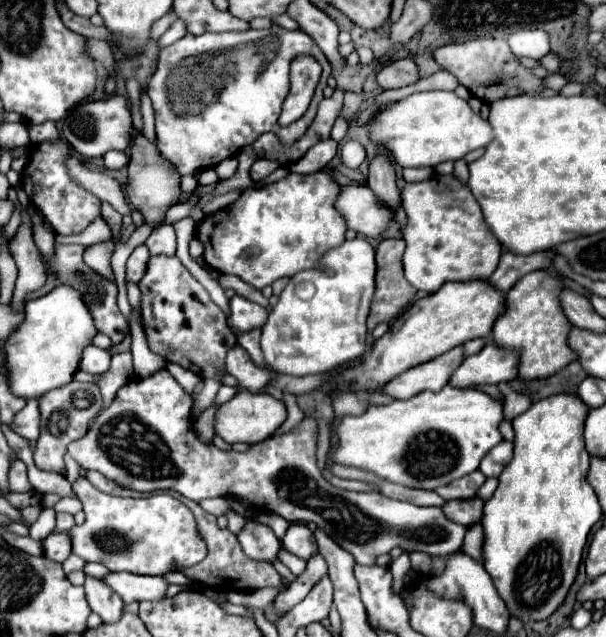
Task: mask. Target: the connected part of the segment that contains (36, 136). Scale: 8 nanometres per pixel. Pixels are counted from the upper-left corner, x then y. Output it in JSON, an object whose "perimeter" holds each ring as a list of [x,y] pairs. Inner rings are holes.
{"perimeter":[[[47,121],[47,123],[41,123],[41,125],[31,125],[31,127],[29,127],[29,133],[31,133],[31,141],[33,141],[33,143],[59,137],[57,125],[55,125],[53,121]]]}

